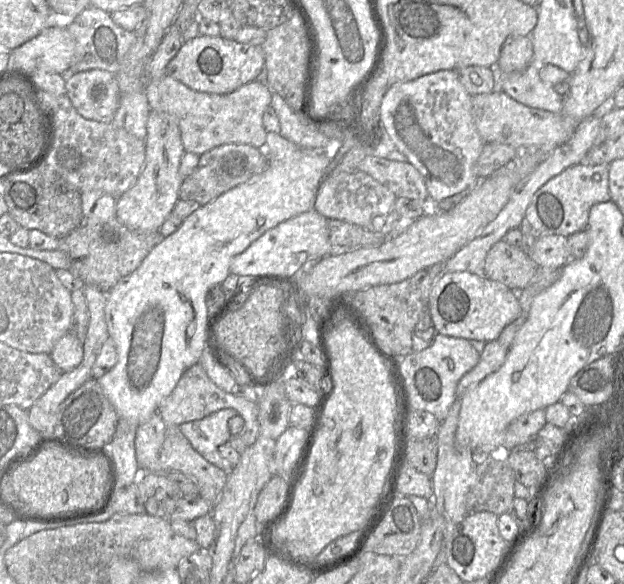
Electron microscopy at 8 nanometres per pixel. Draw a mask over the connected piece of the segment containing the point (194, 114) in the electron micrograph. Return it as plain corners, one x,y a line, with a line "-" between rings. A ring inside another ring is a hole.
168,75
149,80
146,85
151,111
174,116
185,152
197,155
225,144
247,144
264,150
267,132
263,126
263,114
271,105
272,95
268,85
260,81
251,81
228,94
197,92

